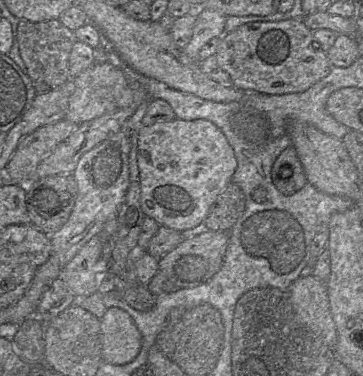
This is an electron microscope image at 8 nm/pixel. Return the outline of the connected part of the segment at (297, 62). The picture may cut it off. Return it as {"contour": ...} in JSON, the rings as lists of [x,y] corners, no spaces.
{"contour":[[[301,18],[245,23],[223,34],[215,53],[219,67],[230,77],[230,85],[241,91],[269,95],[303,92],[326,77],[333,65],[327,53],[313,40]]]}

